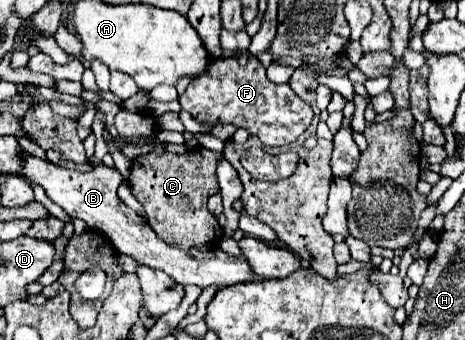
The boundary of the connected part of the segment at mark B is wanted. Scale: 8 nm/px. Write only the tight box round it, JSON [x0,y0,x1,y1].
[21,153,259,289]

